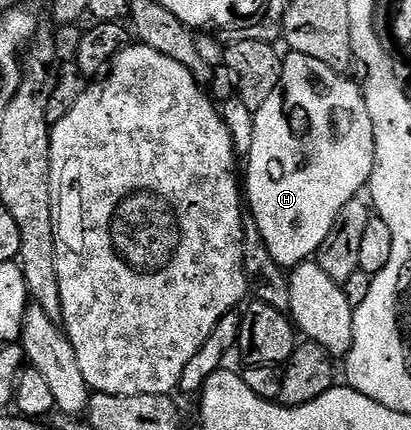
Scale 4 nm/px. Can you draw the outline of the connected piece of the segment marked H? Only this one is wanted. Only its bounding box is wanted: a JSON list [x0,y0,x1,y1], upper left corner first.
[243,52,375,270]

